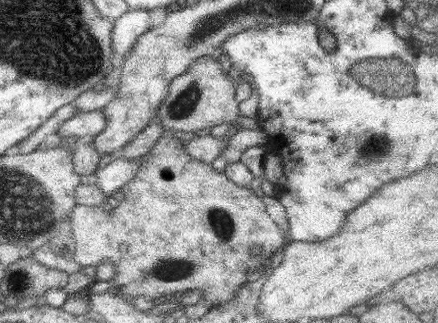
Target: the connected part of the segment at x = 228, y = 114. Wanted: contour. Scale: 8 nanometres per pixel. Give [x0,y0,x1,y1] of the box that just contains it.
[156,56,259,134]

